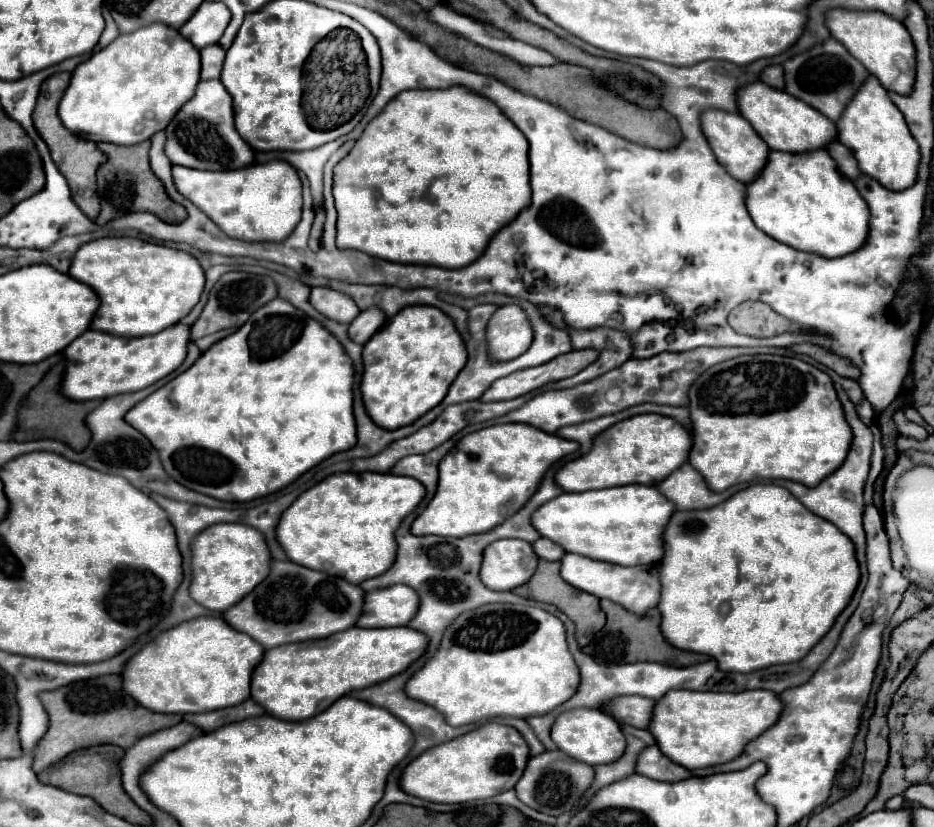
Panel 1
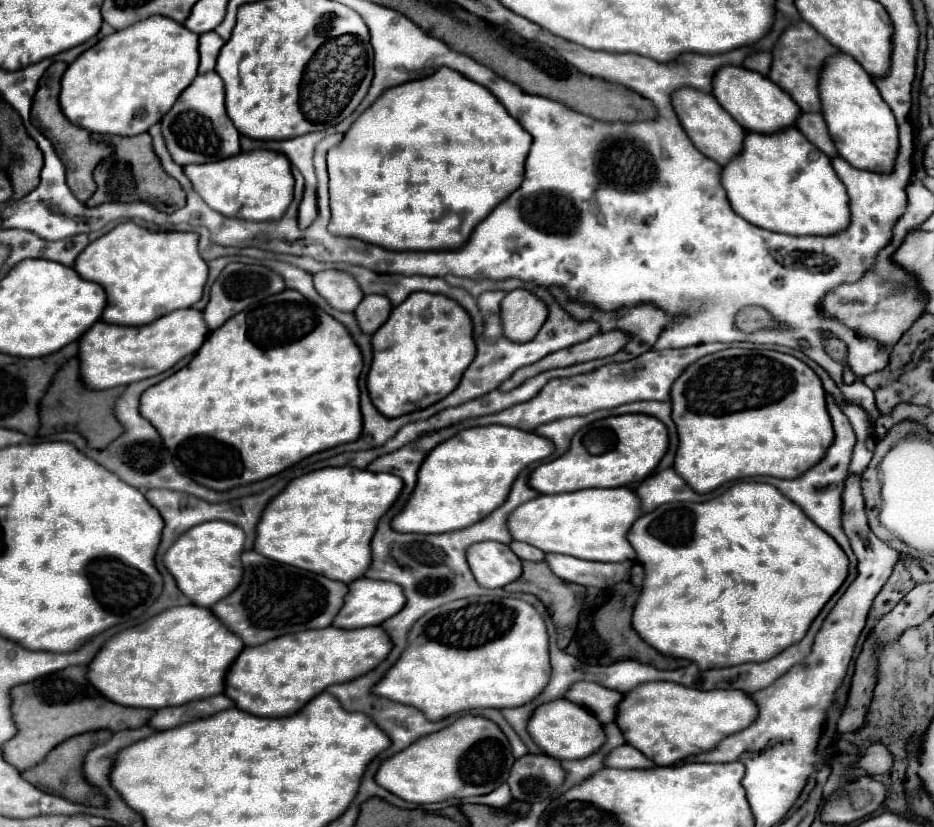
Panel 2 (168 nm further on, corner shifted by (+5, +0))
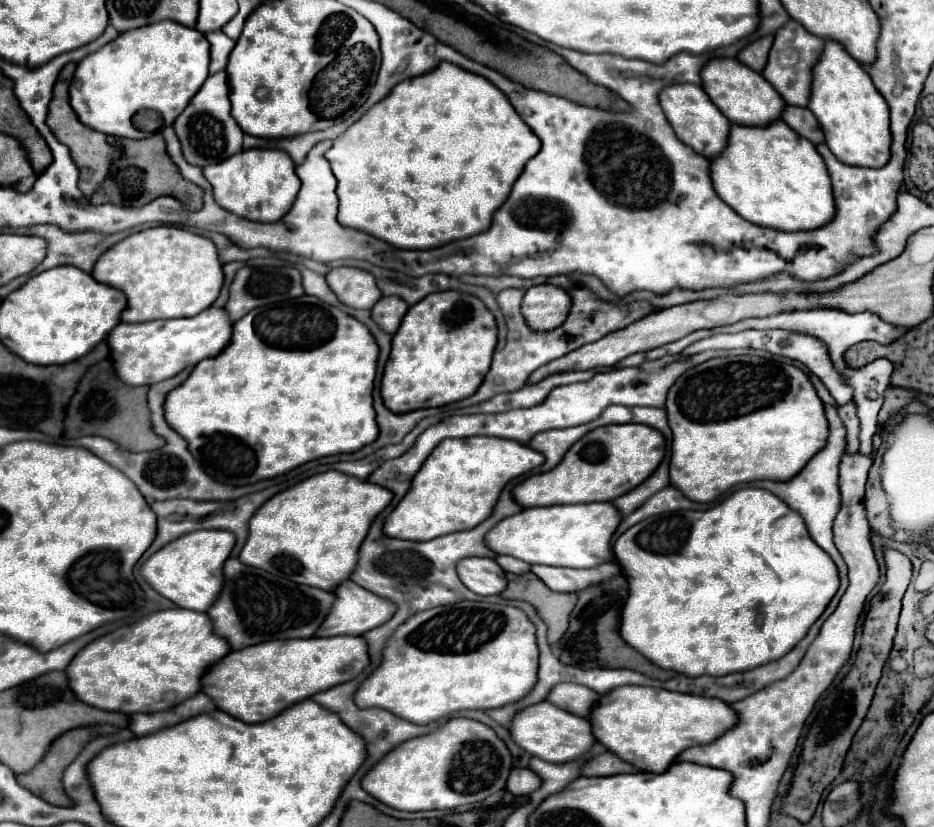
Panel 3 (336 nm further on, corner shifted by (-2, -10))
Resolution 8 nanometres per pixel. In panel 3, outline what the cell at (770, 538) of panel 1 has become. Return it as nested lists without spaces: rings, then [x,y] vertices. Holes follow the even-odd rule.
[[[754,487],[738,489],[718,507],[708,511],[678,511],[678,513],[664,513],[644,519],[634,527],[630,527],[626,533],[622,533],[614,545],[616,545],[616,559],[630,581],[630,597],[626,601],[622,615],[622,629],[620,629],[622,637],[626,639],[626,643],[630,643],[636,651],[640,651],[646,659],[650,659],[658,667],[672,669],[688,677],[700,677],[700,675],[720,677],[720,675],[748,671],[752,667],[770,663],[772,659],[780,659],[784,651],[790,651],[792,647],[796,647],[800,639],[804,639],[808,627],[812,627],[812,623],[824,613],[824,609],[828,607],[828,603],[832,601],[832,597],[838,593],[840,587],[840,575],[836,563],[808,535],[804,519],[800,519],[796,511],[792,511],[782,499],[768,493],[766,489],[754,489]]]

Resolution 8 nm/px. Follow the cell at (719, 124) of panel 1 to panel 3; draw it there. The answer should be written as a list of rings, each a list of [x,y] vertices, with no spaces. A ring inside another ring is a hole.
[[[690,83],[670,85],[660,93],[660,105],[662,105],[670,125],[674,127],[676,135],[686,145],[690,145],[696,153],[704,155],[706,159],[714,159],[726,149],[728,137],[730,137],[730,123],[728,123],[728,119],[724,119],[724,115],[720,115],[720,109],[708,99],[708,95],[702,91],[702,87],[690,85]]]

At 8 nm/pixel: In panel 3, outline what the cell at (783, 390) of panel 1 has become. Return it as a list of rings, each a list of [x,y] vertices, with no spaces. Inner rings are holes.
[[[754,355],[718,357],[688,369],[670,389],[666,411],[674,433],[670,483],[696,503],[716,501],[722,493],[740,483],[792,479],[792,475],[804,469],[804,463],[808,463],[828,439],[824,405],[808,375],[790,363]]]

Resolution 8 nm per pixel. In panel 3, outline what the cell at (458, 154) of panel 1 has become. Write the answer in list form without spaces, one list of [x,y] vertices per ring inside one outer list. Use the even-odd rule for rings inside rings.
[[[444,61],[428,75],[398,83],[390,95],[350,125],[326,153],[338,179],[338,223],[376,235],[392,247],[412,251],[478,235],[490,227],[494,211],[504,205],[524,165],[538,151],[540,139],[518,117],[500,89],[488,79]]]

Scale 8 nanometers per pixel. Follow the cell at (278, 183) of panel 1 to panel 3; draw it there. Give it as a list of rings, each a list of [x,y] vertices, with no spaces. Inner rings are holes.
[[[248,149],[232,155],[232,159],[204,167],[204,177],[212,185],[216,203],[226,211],[258,223],[276,223],[286,215],[300,191],[300,179],[294,169],[294,161],[284,151]]]

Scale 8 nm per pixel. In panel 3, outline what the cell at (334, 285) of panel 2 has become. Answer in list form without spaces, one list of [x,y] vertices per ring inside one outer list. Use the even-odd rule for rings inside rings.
[[[338,267],[326,275],[326,281],[338,301],[352,309],[372,309],[382,297],[374,277],[362,269]]]

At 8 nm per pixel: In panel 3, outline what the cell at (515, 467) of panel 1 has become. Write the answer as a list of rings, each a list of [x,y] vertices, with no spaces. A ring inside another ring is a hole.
[[[468,437],[468,439],[444,439],[436,451],[424,461],[422,471],[418,471],[416,479],[412,481],[410,491],[398,503],[398,507],[386,517],[384,535],[396,539],[410,539],[410,541],[428,541],[440,535],[448,535],[448,531],[466,531],[468,527],[476,527],[492,515],[492,507],[496,507],[496,499],[500,499],[500,491],[516,477],[530,473],[532,469],[544,463],[544,455],[532,451],[524,443],[516,443],[512,439],[500,437]]]

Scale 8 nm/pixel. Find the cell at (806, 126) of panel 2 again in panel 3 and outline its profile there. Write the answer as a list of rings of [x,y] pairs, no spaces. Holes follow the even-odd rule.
[[[786,107],[782,119],[802,137],[806,137],[808,141],[812,141],[814,145],[824,143],[824,133],[816,121],[816,117],[812,115],[810,109],[802,109],[802,107]]]

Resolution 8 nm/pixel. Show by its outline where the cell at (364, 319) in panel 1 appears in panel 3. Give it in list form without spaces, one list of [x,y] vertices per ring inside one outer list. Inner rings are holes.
[[[382,297],[372,307],[372,321],[388,335],[394,335],[404,313],[408,311],[408,305],[400,297]]]

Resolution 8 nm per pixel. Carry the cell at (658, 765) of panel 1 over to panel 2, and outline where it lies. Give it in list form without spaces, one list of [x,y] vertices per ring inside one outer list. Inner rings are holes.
[[[631,745],[615,747],[605,757],[605,767],[617,767],[617,769],[647,769],[653,767],[653,761],[649,761],[641,751],[633,749]]]

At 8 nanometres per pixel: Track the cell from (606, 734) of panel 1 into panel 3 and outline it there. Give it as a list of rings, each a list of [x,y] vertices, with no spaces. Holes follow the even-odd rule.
[[[548,701],[522,709],[514,717],[510,733],[512,733],[512,739],[524,751],[548,763],[570,763],[572,759],[578,759],[584,753],[588,753],[596,743],[596,737],[592,733],[592,725],[588,719],[580,719],[578,715],[568,715],[568,711],[560,711],[560,707],[552,707],[552,703]]]

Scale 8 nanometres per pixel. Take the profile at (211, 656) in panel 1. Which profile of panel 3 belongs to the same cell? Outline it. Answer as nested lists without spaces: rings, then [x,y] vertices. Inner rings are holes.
[[[168,609],[92,641],[74,657],[66,673],[72,691],[92,707],[128,715],[156,713],[194,697],[202,689],[200,679],[228,651],[228,641],[212,631],[208,615]]]

